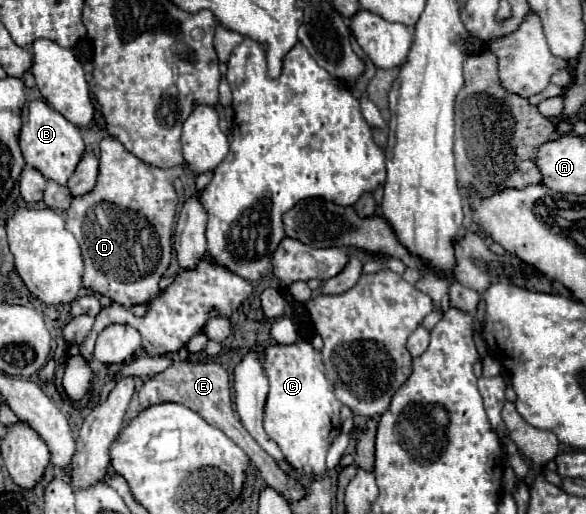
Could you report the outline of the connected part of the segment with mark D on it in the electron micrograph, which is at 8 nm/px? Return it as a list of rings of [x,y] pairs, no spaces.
[[[114,137],[104,139],[100,143],[100,149],[102,155],[96,187],[84,197],[74,197],[66,215],[66,229],[78,239],[84,257],[82,285],[94,293],[110,297],[124,307],[130,307],[134,303],[148,303],[150,299],[160,295],[158,283],[172,259],[172,225],[178,205],[178,195],[172,187],[172,181],[182,173],[184,167],[180,165],[174,169],[158,169],[146,165],[144,161],[128,153]]]

